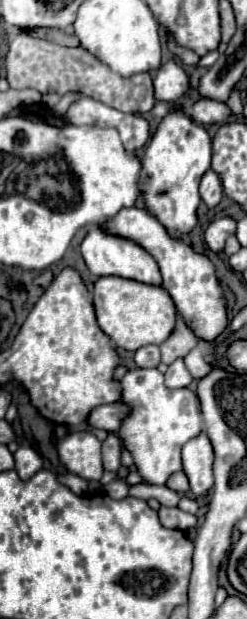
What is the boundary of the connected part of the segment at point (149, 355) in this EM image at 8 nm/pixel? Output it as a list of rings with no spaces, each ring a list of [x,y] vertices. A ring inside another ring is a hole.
[[[146,345],[136,351],[136,365],[138,367],[156,367],[160,363],[160,349],[158,345]]]

